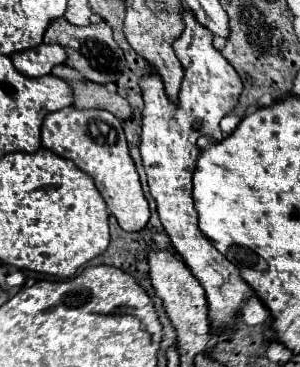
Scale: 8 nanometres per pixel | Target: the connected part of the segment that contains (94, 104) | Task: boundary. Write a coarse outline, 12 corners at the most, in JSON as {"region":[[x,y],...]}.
{"region":[[55,66],[75,94],[75,108],[109,110],[119,120],[131,106],[117,92],[83,78],[69,66]]}

